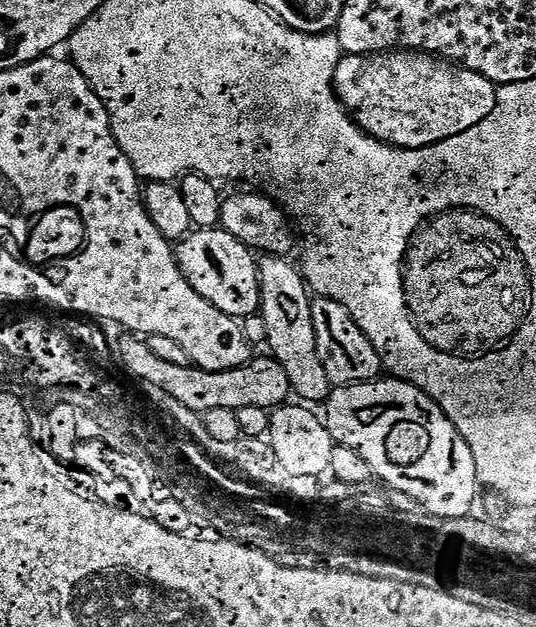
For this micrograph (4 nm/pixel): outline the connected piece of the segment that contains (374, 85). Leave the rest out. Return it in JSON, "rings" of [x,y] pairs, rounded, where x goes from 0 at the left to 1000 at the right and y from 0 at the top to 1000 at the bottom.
{"rings":[[[741,80],[735,83],[698,83],[692,89],[653,89],[636,88],[631,99],[631,112],[623,118],[623,131],[627,132],[627,155],[642,166],[657,191],[677,207],[677,211],[713,225],[715,230],[726,230],[729,236],[800,236],[817,226],[825,226],[832,220],[847,220],[854,214],[862,214],[869,207],[877,207],[877,201],[892,201],[892,195],[899,195],[899,188],[907,188],[914,182],[914,175],[922,175],[922,163],[925,161],[927,136],[910,128],[899,118],[892,118],[875,108],[860,108],[823,91],[808,89],[797,83],[763,83],[759,80]]]}

